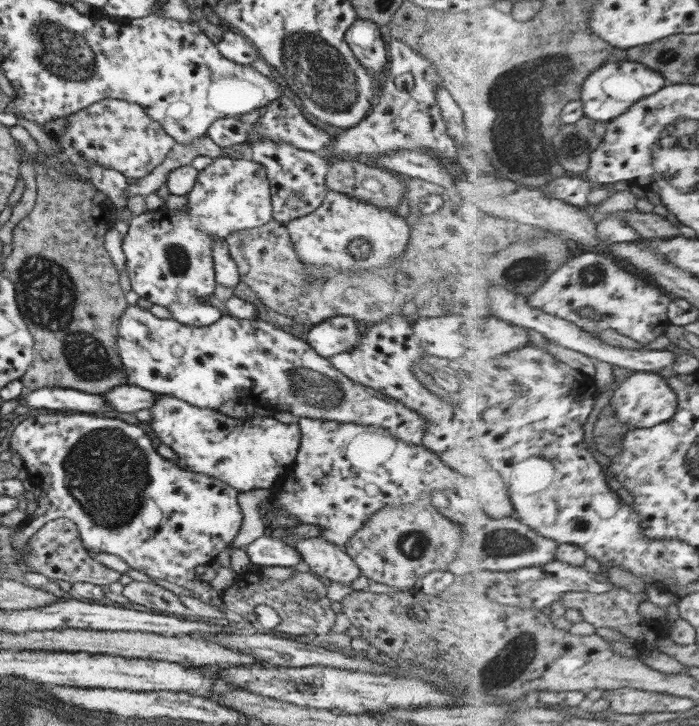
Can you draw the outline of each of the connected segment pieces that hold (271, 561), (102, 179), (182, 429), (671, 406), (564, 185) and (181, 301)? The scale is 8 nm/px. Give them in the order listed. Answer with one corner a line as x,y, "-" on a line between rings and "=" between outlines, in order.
269,531
244,547
252,563
264,566
294,567
302,558
294,547
282,541
281,534
=
89,164
89,168
83,172
99,192
109,196
111,206
115,206
115,208
127,206
128,198
125,195
129,185
127,176
117,170
97,166
97,164
=
158,395
149,408
151,420
150,428
158,437
161,444
168,446
176,453
175,463
180,468
190,472
199,472
206,476
213,476
235,488
239,493
256,489
269,489
274,481
292,466
301,444
301,430
299,423
285,424
274,417
250,416
236,419
221,413
218,409
198,408
172,395
=
634,372
617,389
610,400
617,417
631,426
631,430
638,428
652,428
657,424
667,423
676,416
679,409
680,395
674,391
668,379
659,373
=
568,176
551,180
542,189
548,198
565,200
568,204
586,208
593,189
593,182
586,181
584,178
=
222,156
213,159
213,163
199,172
199,178
197,178
192,192
186,194
189,198
189,201
187,202
187,210
170,210
164,204
164,206
158,209
158,211
147,211
140,216
132,218
132,220
129,221
129,229
122,243
122,250
127,256
126,268
132,286
131,289
134,290
140,298
144,298
144,300
148,299
152,304
160,304
160,306
168,308
170,313
172,313
172,319
180,322
180,324
187,325
188,327
208,327
209,325
216,323
219,318
222,318
223,316
220,310
217,307
210,305
210,303
200,302
200,298
208,298
208,296
214,294
214,287
217,283
215,279
215,268
211,246
215,243
216,239
226,240
227,236
230,235
231,232
249,230
272,221
274,218
271,205
271,192
269,188
270,185
266,178
265,166
262,166
262,164
255,160
251,160
249,157
231,158
230,156

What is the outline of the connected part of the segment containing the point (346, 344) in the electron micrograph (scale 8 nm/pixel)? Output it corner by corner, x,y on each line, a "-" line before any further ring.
334,316
314,325
306,342
314,352
329,359
356,348
361,330
362,323
356,322
354,317

